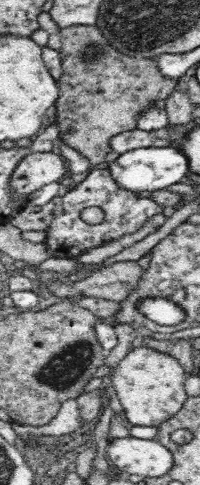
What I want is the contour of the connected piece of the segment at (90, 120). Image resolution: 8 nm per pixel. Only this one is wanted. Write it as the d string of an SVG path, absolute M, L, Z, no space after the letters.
M74 25L60 30L63 75L58 82L59 99L56 107L56 122L60 139L83 154L94 167L104 166L104 157L111 151L109 139L118 133L136 128L136 117L155 99L167 99L175 85L175 79L166 79L156 70L156 59L135 59L119 53L105 41L94 25Z

